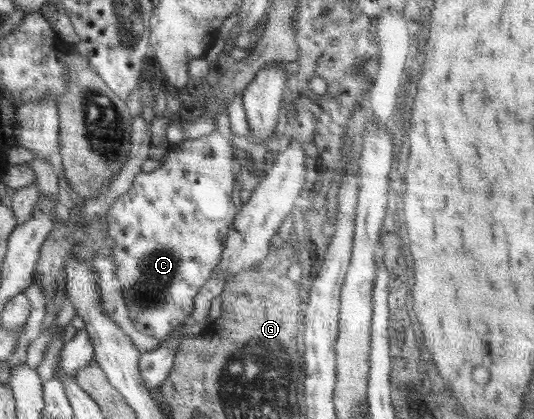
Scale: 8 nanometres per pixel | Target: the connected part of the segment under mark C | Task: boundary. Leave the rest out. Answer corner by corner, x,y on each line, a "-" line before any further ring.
225,103
225,105
219,109
219,113
214,117
215,130
210,135
199,137
193,141
184,141
179,147
170,150
170,152
167,152
162,157
163,162
158,169
151,173
141,172
139,175
136,175
129,192
120,195
120,199
116,199
116,203
112,205
111,211
108,211
106,217
109,224
108,236
114,240
114,248
109,250
109,257
115,261
116,267
118,267
115,272
122,286
124,303
126,303
126,307
128,307
128,319
132,321
134,329
140,331
140,333
144,333
144,335
152,335
152,337
160,339
176,330
181,323
185,323
188,316
193,313
194,298
198,295
200,287
211,277
214,268
220,261
221,253
228,240
228,233
233,225
237,209
232,201
235,170
232,139
236,139
236,136
232,130
230,130
227,107
228,104

